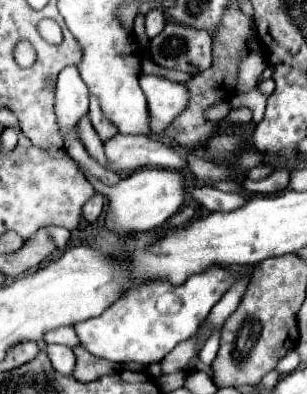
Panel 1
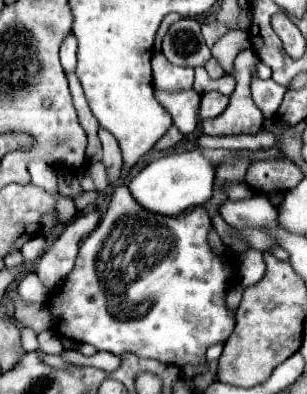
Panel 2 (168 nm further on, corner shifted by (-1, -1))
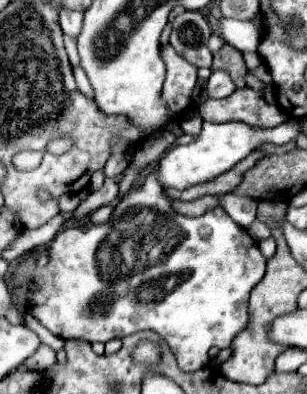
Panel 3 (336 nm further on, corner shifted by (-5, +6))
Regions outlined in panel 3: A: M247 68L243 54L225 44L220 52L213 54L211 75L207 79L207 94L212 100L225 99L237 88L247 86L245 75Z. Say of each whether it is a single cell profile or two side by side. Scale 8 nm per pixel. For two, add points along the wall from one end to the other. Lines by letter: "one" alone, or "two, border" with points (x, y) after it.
A: two, border (211, 72), (213, 70), (223, 70), (237, 87)

